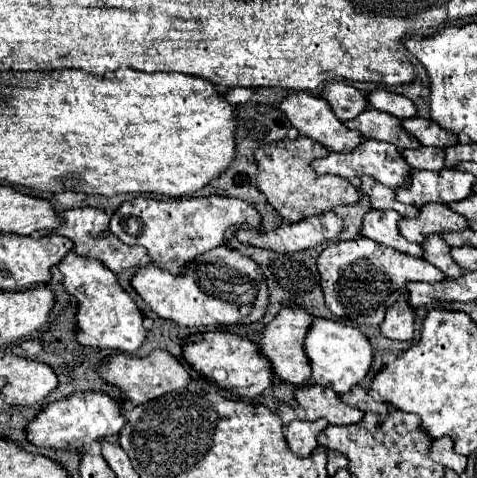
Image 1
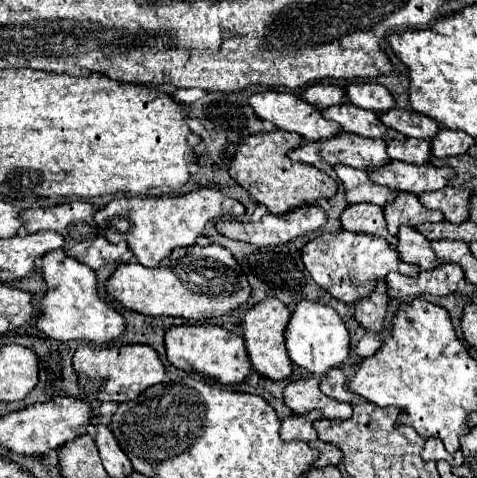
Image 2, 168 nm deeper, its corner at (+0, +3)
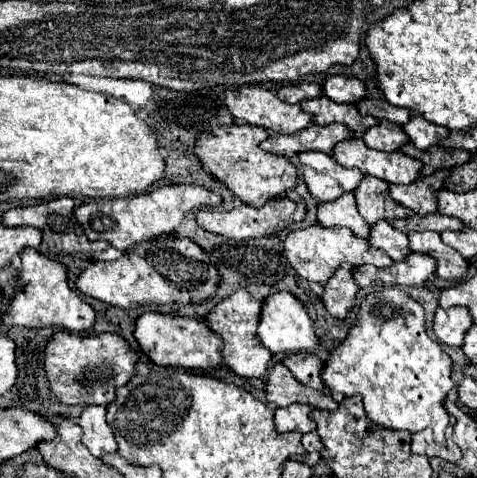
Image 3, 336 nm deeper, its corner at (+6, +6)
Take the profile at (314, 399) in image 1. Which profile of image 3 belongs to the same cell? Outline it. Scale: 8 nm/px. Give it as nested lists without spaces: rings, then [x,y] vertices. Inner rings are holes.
[[[277,363],[269,371],[265,393],[267,393],[267,401],[275,403],[277,407],[289,407],[293,403],[305,403],[315,409],[327,409],[327,411],[339,407],[339,403],[331,397],[331,393],[317,393],[315,389],[309,389],[307,385],[299,383],[293,377],[293,373],[285,369],[283,363]]]

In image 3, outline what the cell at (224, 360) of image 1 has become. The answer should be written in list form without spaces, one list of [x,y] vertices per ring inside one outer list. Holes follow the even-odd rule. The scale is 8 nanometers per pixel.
[[[143,313],[135,321],[135,337],[143,349],[143,353],[157,365],[163,367],[185,367],[195,371],[217,369],[223,361],[221,349],[223,339],[213,333],[203,321],[189,317],[173,317],[161,313]]]

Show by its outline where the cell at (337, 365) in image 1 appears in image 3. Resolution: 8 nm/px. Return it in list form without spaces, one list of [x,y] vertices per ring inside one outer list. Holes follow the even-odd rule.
[[[277,293],[273,297],[265,299],[263,311],[261,311],[261,321],[257,335],[261,343],[273,353],[273,355],[291,355],[291,353],[311,353],[319,347],[321,337],[315,331],[313,319],[309,317],[305,305],[293,297],[291,293]]]

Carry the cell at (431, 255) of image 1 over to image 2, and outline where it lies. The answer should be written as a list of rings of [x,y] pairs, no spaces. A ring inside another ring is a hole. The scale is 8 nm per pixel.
[[[409,226],[399,228],[395,250],[403,262],[415,264],[421,270],[431,270],[431,268],[437,268],[439,264],[435,252],[429,246],[429,240]]]

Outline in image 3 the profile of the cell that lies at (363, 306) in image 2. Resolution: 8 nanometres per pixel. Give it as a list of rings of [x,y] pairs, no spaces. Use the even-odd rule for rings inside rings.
[[[341,265],[341,269],[337,269],[337,273],[333,275],[333,281],[325,285],[321,299],[333,317],[347,319],[351,309],[355,307],[357,293],[359,285],[353,279],[353,265]]]

